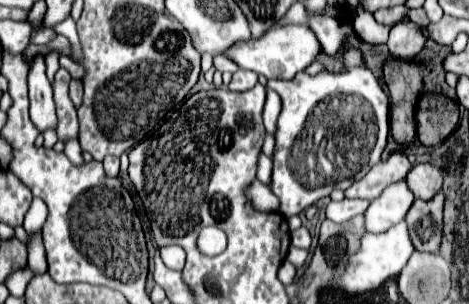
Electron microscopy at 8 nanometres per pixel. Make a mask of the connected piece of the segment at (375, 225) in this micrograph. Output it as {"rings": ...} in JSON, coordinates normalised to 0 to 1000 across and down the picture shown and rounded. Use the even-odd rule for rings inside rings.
{"rings":[[[864,599],[834,605],[783,684],[783,697],[778,697],[783,763],[795,763],[795,770],[825,763],[834,743],[859,730],[881,658],[885,658],[885,645],[876,638],[876,625]]]}

